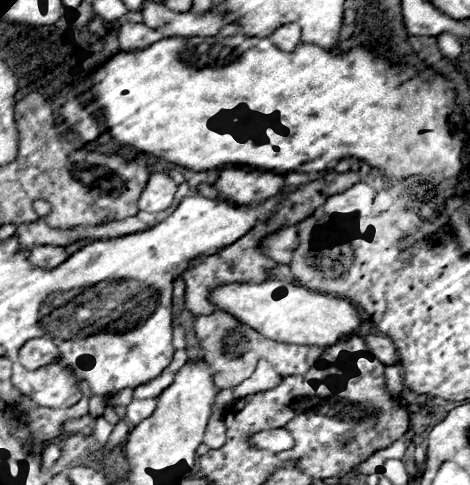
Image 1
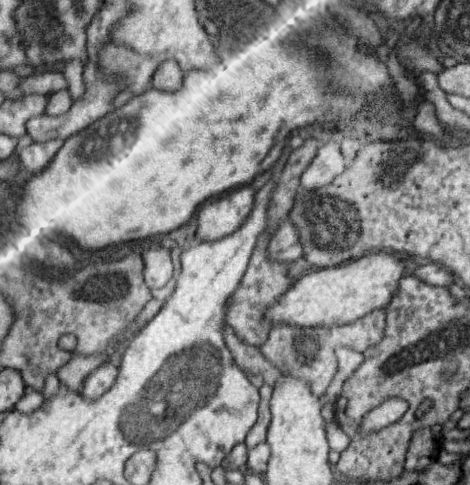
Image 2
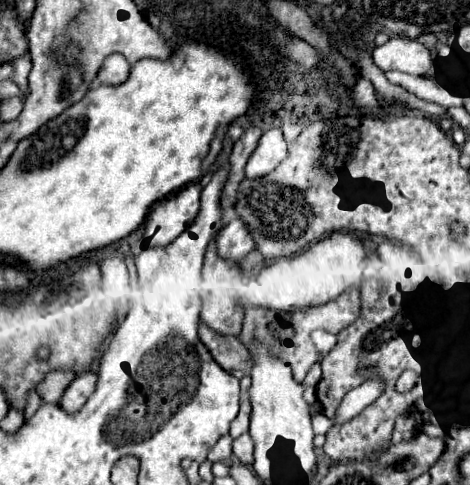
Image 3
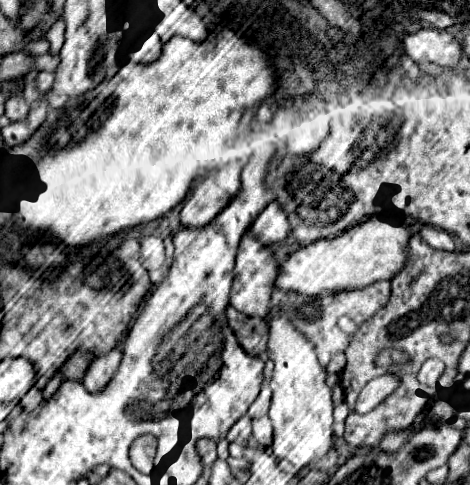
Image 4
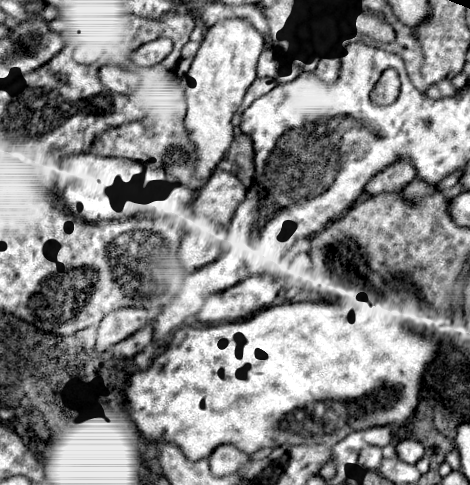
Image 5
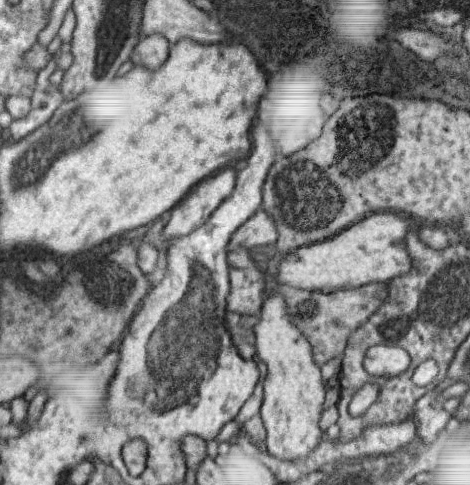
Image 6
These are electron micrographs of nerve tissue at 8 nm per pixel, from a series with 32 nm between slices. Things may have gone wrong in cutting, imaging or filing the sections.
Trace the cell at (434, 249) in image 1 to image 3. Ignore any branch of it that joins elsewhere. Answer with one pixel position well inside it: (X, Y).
(399, 177)

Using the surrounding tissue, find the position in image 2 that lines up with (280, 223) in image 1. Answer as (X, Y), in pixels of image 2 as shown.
(276, 225)

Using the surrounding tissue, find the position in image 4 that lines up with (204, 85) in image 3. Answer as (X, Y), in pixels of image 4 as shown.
(236, 66)

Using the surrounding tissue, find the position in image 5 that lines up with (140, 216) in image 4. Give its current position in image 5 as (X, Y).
(309, 312)

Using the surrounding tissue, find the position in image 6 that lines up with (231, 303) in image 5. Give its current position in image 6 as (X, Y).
(209, 195)

